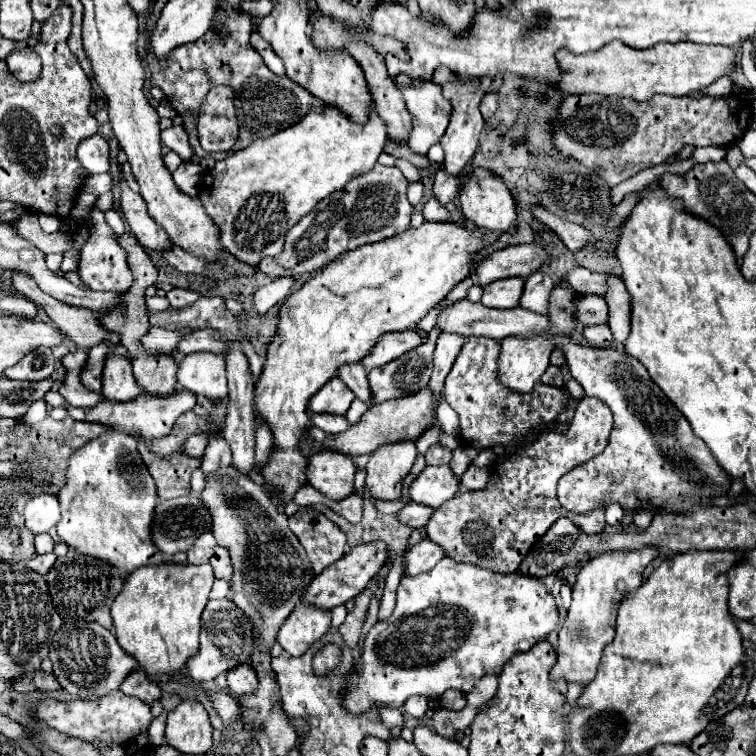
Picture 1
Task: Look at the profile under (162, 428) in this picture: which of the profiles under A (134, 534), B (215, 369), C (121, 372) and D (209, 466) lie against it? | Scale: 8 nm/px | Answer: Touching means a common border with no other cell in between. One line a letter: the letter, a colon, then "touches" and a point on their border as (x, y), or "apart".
A: touches (124, 432)
B: touches (187, 389)
C: touches (122, 401)
D: apart

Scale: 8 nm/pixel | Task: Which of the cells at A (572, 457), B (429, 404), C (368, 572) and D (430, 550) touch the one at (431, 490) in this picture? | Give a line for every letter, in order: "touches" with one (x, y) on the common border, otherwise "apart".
A: touches (448, 499)
B: apart
C: apart
D: apart

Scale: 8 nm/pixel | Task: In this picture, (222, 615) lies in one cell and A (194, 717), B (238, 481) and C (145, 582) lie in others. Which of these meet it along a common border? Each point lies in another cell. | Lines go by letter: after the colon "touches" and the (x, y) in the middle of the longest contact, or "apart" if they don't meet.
A: apart
B: touches (247, 617)
C: touches (198, 636)

